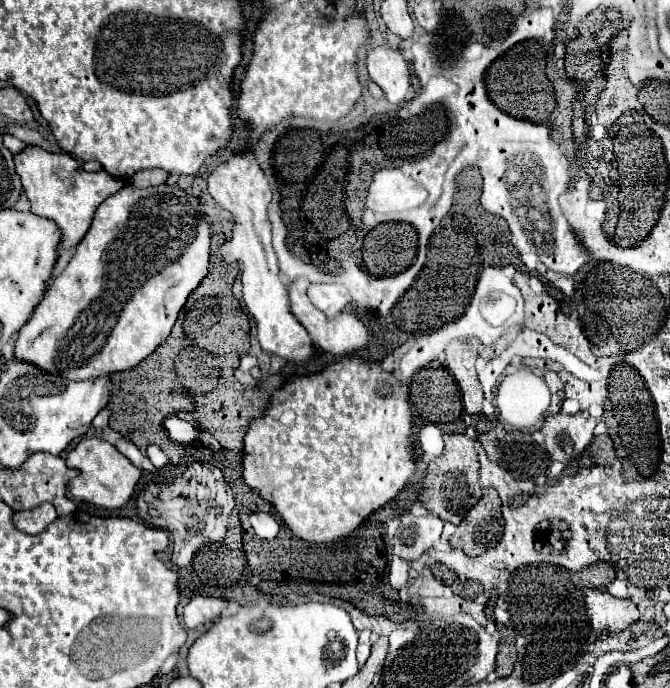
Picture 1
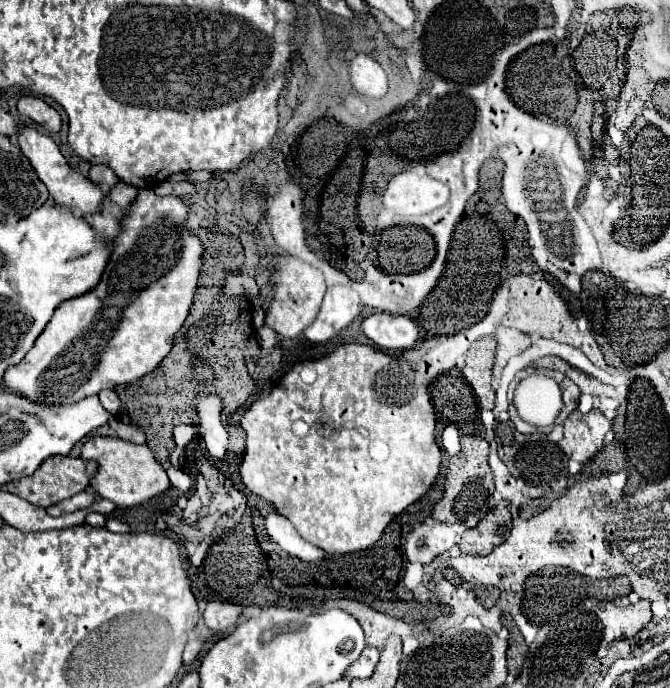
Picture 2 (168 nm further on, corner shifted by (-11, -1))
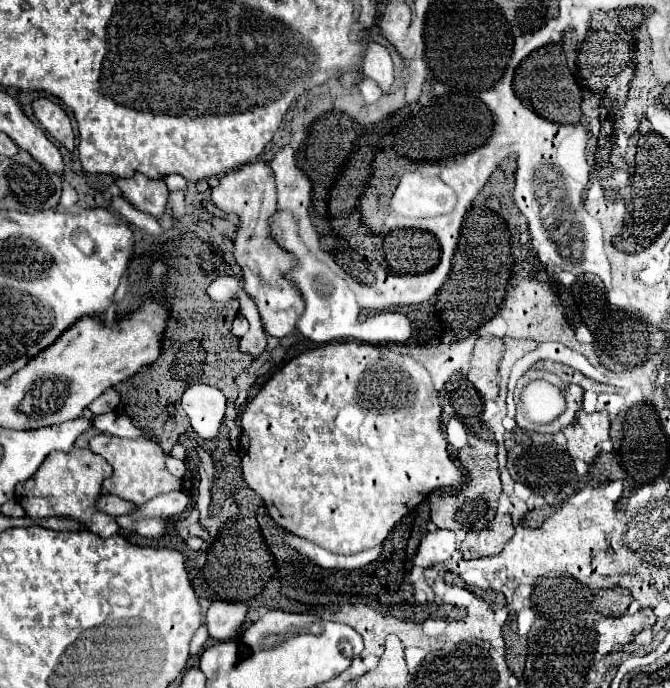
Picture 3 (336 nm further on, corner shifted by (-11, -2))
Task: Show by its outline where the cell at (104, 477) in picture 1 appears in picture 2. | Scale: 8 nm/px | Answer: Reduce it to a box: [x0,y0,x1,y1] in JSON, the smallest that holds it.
[81,437,169,507]

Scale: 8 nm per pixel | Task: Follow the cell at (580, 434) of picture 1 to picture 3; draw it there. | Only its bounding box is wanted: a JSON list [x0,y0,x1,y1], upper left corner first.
[563,410,609,464]

